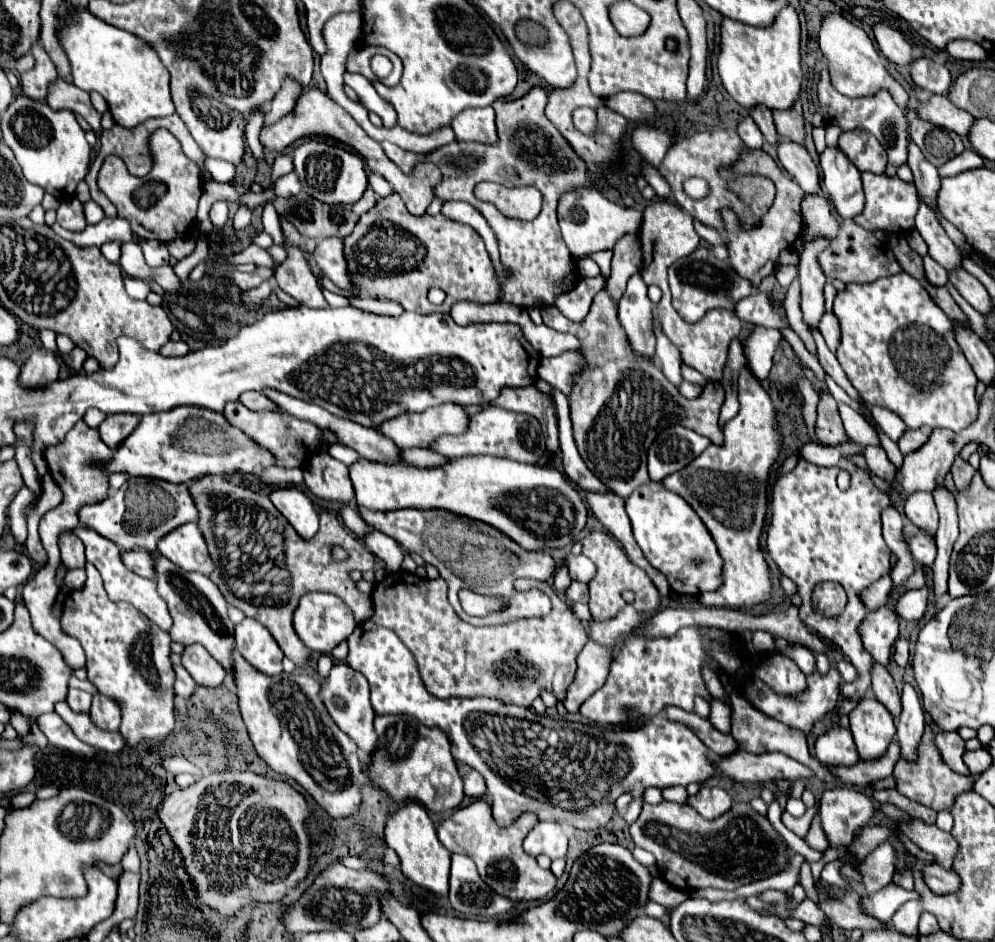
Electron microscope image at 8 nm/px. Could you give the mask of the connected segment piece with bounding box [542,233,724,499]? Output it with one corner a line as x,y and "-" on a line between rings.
636,233
624,235
614,245
612,271
606,287
596,293
590,313
582,323
572,323
554,307
542,307
544,325
554,331
570,333
580,339
580,355
586,363
576,373
570,393
570,417
574,423
574,439
584,463
594,475
616,495
628,497
636,487
650,483
646,471
646,455
658,431
670,425
684,425
712,443
722,443
718,429
718,413
724,403
724,389
720,383
706,383
698,399
686,399
680,389
666,379
654,359
638,355
628,341
626,331
618,321
618,301
626,291
626,281
642,269
640,237

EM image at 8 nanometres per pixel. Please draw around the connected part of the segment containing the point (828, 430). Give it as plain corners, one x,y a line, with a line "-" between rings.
826,390
817,407
816,437
824,445
838,445
846,439
844,427
840,427
838,407
831,393

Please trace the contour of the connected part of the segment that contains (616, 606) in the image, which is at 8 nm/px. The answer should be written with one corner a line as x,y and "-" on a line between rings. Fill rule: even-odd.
590,533
582,539
582,553
596,565
596,575
588,583
590,585
592,619
596,619
596,621
612,619
626,605
626,601
622,599
622,591
636,593
636,599
632,605
638,613
650,613
650,611
658,609
660,593
658,593
656,585
650,581
650,577
646,575
644,569
630,563
630,559
626,557
626,553
622,551
622,547
616,543
614,537
610,537
608,533

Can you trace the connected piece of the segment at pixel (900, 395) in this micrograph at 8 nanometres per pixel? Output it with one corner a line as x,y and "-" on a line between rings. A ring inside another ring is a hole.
902,271
878,279
876,283
846,283
846,289
838,291
834,299
834,315
842,325
842,339
836,357
868,405
890,409
910,429
928,425
962,431
978,419
976,375
952,335
950,319
912,275

